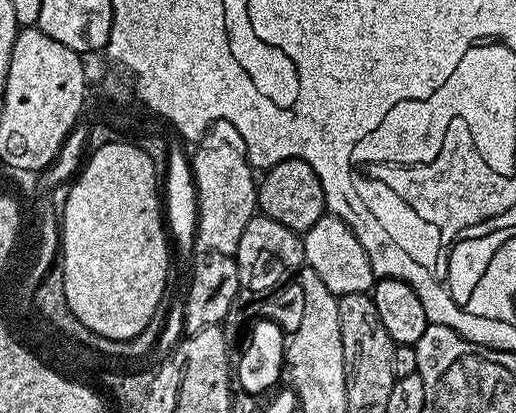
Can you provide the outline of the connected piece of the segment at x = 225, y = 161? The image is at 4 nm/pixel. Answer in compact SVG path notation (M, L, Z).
M213 120L208 125L208 132L195 148L196 153L192 152L190 156L197 194L195 243L205 252L235 256L242 230L246 230L246 222L250 222L250 218L258 212L258 180L257 177L252 177L254 169L248 163L246 142L242 142L242 134L238 134L238 130L230 126L230 122Z

